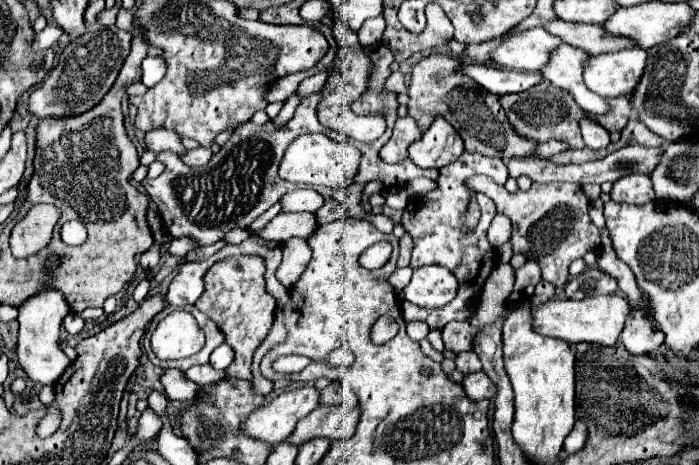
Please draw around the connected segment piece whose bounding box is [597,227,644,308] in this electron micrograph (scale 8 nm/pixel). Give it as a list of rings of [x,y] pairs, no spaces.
[[[607,227],[600,231],[600,237],[602,250],[598,253],[599,268],[617,280],[619,290],[626,295],[630,305],[644,308],[643,295],[637,286],[635,276],[630,267],[617,257]]]

